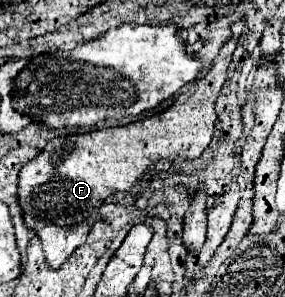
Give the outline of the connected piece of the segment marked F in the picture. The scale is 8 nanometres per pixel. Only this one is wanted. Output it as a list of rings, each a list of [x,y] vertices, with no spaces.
[[[244,18],[230,26],[232,36],[220,48],[208,74],[196,80],[192,88],[180,94],[166,110],[128,126],[52,138],[46,148],[22,168],[18,194],[24,210],[24,222],[28,228],[36,230],[38,238],[42,240],[46,260],[52,268],[58,268],[86,240],[98,216],[98,208],[110,194],[130,190],[152,162],[162,158],[194,160],[204,152],[212,140],[214,124],[218,120],[214,104],[226,82],[230,56],[244,26]]]

